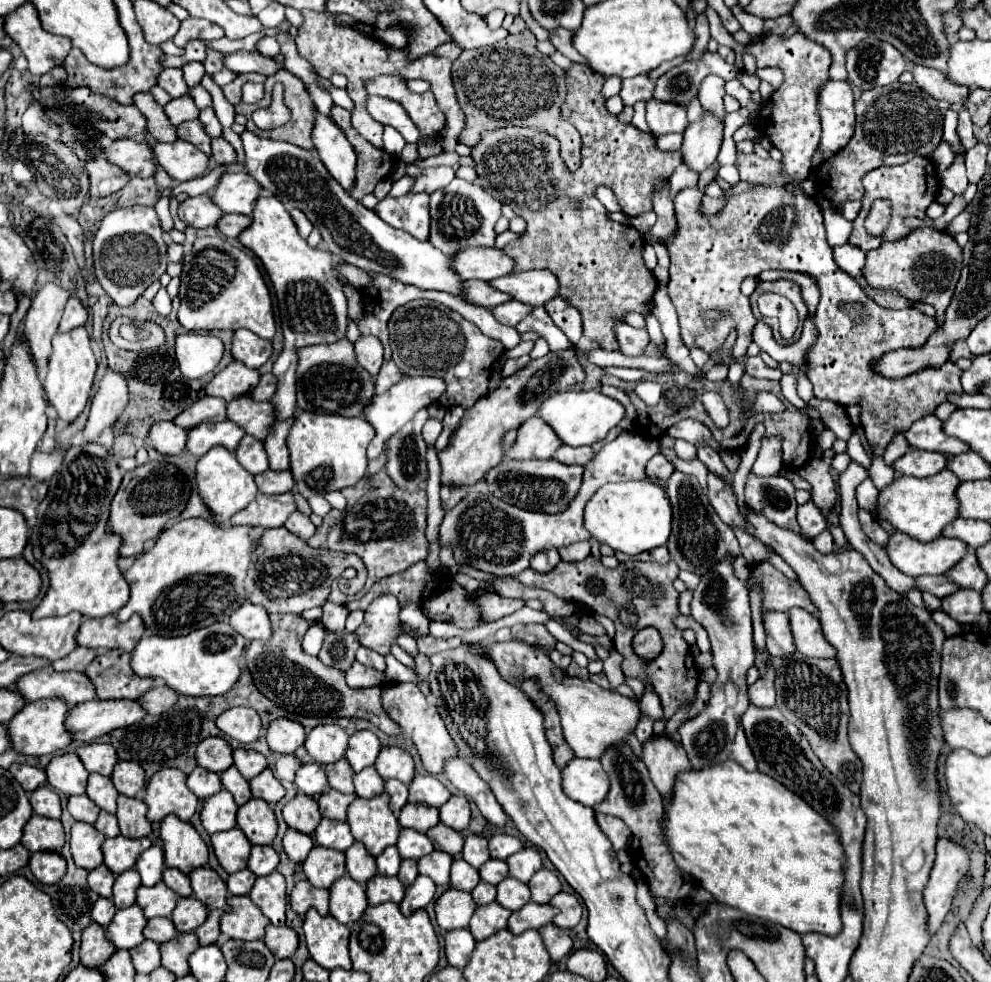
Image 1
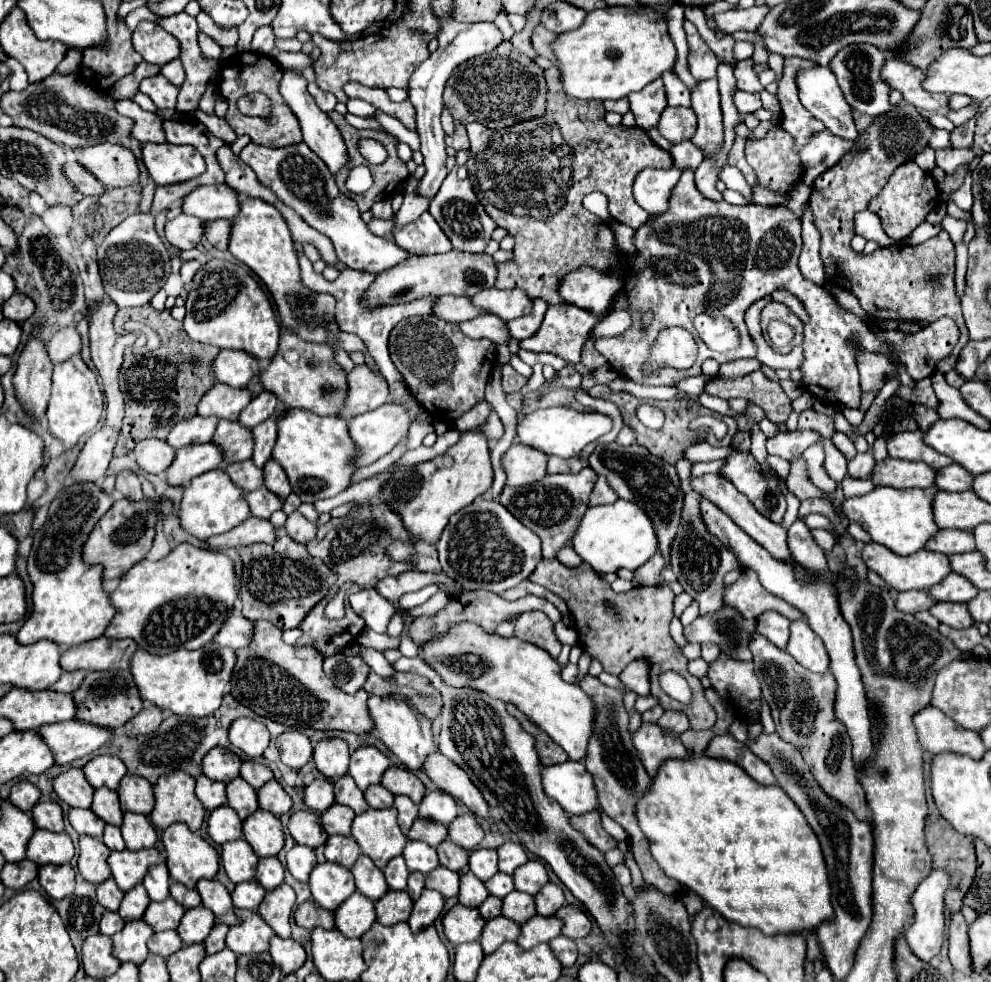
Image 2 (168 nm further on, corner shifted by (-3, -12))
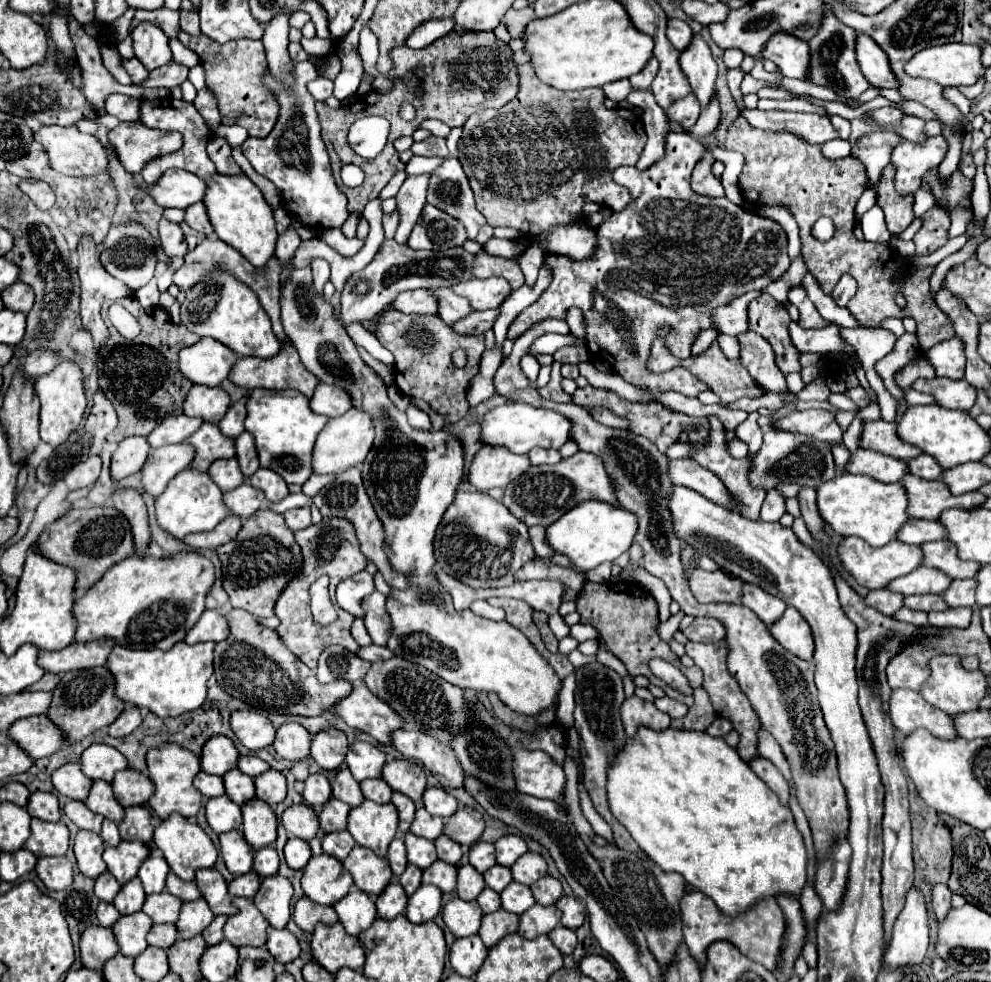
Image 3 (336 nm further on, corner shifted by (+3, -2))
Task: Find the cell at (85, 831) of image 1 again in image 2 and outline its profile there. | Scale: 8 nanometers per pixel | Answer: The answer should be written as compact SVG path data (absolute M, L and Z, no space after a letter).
M80 836L80 856L78 856L78 870L84 880L92 884L100 884L110 876L108 868L108 854L110 850L102 844L102 840L92 836Z

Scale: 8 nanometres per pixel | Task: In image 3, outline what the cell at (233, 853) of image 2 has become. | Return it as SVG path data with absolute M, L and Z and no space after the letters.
M240 830L220 834L220 852L224 856L226 868L234 876L240 876L240 874L246 874L252 870L254 848L246 842L246 838Z

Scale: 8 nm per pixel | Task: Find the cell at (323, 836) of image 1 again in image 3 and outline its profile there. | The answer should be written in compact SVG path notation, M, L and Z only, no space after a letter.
M330 832L322 838L322 850L334 858L338 858L340 862L350 854L350 850L356 846L354 838L350 836L350 832Z

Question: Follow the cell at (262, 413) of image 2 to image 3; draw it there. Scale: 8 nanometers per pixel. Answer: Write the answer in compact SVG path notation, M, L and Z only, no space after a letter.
M238 400L222 418L222 422L218 422L220 432L226 438L238 438L238 434L244 432L244 418L246 418L246 400Z

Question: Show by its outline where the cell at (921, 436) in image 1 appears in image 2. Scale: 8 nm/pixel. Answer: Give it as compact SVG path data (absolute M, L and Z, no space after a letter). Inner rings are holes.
M922 430L898 432L898 434L890 436L888 454L892 458L902 458L902 460L922 460L934 470L940 470L940 468L952 464L952 460L948 460L948 456L942 456L940 452L936 452L934 448L928 448L928 444L924 444ZM936 458L944 458L944 460L936 460Z

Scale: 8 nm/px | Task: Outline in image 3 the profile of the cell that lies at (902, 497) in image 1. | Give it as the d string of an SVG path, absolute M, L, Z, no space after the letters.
M838 474L816 488L816 506L822 520L840 536L858 536L870 546L884 546L896 538L896 532L908 520L908 498L902 484L884 484L868 476Z

